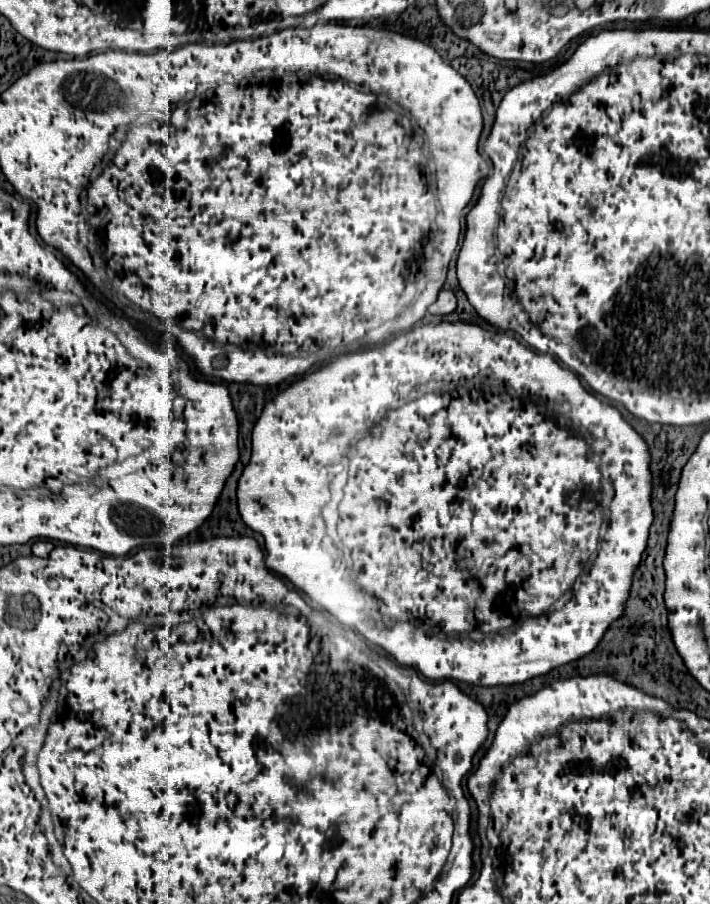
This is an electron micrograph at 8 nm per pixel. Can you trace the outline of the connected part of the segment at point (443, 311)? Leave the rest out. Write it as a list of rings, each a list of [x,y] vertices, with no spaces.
[[[442,289],[438,293],[438,299],[430,305],[430,313],[434,315],[448,315],[454,309],[456,309],[456,297],[452,291],[446,291],[446,289]]]

